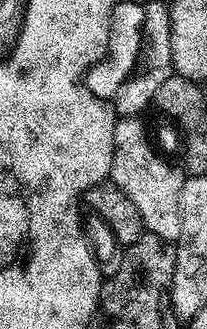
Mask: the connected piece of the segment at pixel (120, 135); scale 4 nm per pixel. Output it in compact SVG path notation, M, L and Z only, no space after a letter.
M124 116L114 122L114 153L110 167L109 183L115 184L128 199L140 210L143 229L160 238L176 242L180 238L180 190L184 175L177 164L170 164L159 156L154 159L153 153L146 148L151 142L148 128L136 116Z

